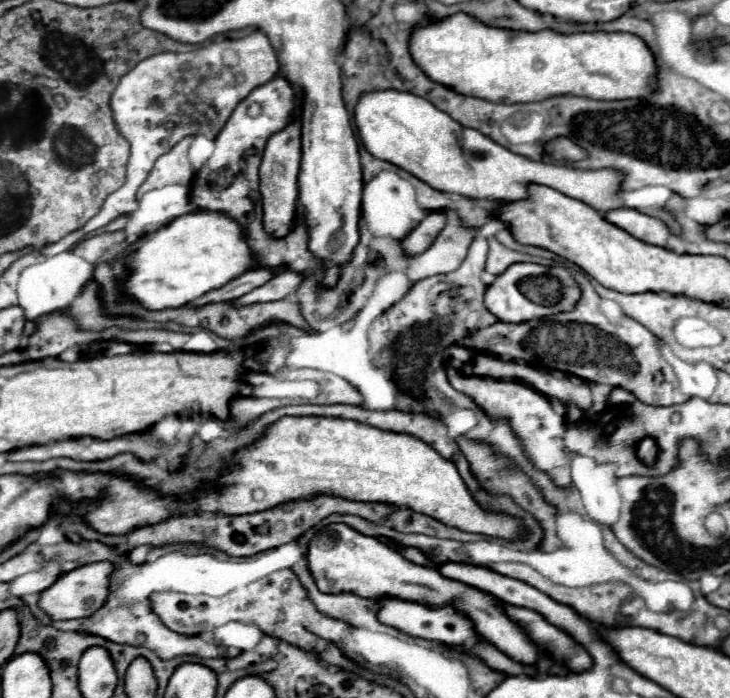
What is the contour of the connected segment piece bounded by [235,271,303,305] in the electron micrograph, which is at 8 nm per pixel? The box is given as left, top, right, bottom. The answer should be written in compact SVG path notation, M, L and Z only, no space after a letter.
M283 271L275 275L271 281L267 281L263 287L253 289L251 293L239 297L237 305L249 305L249 303L263 303L263 301L277 301L291 297L303 281L303 273L297 271Z

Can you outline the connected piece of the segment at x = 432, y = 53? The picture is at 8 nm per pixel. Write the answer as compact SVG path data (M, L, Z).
M457 13L449 19L429 23L409 41L413 59L433 81L461 93L493 103L531 103L543 101L555 95L579 95L589 99L637 99L647 97L655 89L655 59L647 49L645 41L631 33L573 33L561 35L555 31L541 33L513 33L507 29L495 29Z

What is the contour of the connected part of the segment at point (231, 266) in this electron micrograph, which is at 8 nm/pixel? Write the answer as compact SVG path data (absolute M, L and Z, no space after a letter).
M193 211L141 239L139 249L127 261L131 273L125 291L147 309L187 305L237 279L253 265L257 265L257 255L249 249L247 231L237 219L223 211Z

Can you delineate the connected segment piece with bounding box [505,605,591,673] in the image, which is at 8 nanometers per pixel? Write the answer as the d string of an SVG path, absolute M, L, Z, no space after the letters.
M505 605L505 609L507 615L515 619L541 649L547 649L557 661L565 663L571 671L581 673L591 667L589 653L581 645L577 645L565 631L549 625L539 613L513 605Z

